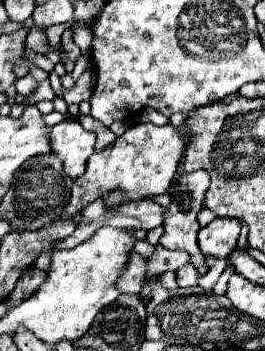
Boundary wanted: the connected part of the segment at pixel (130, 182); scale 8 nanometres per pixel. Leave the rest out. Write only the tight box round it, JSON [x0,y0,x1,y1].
[62,124,184,218]

